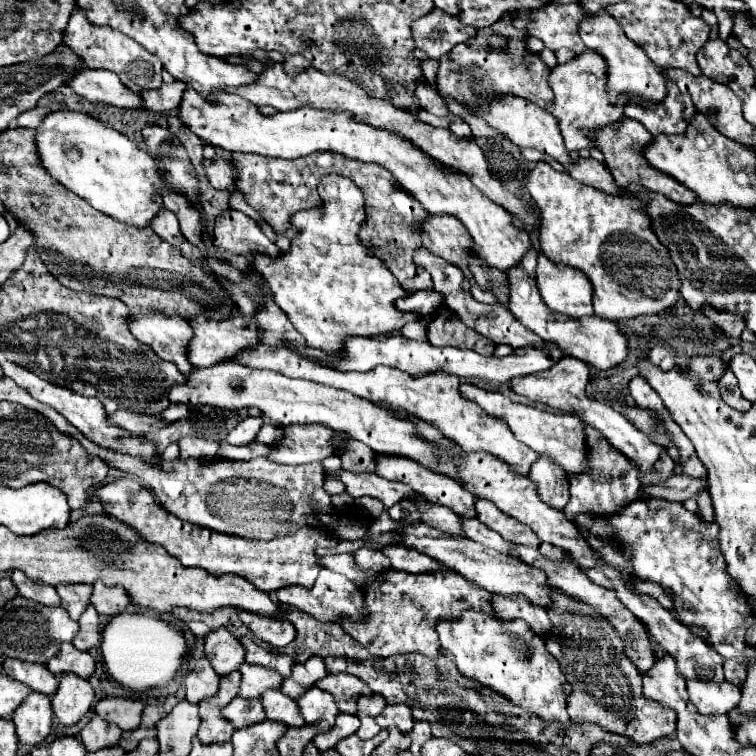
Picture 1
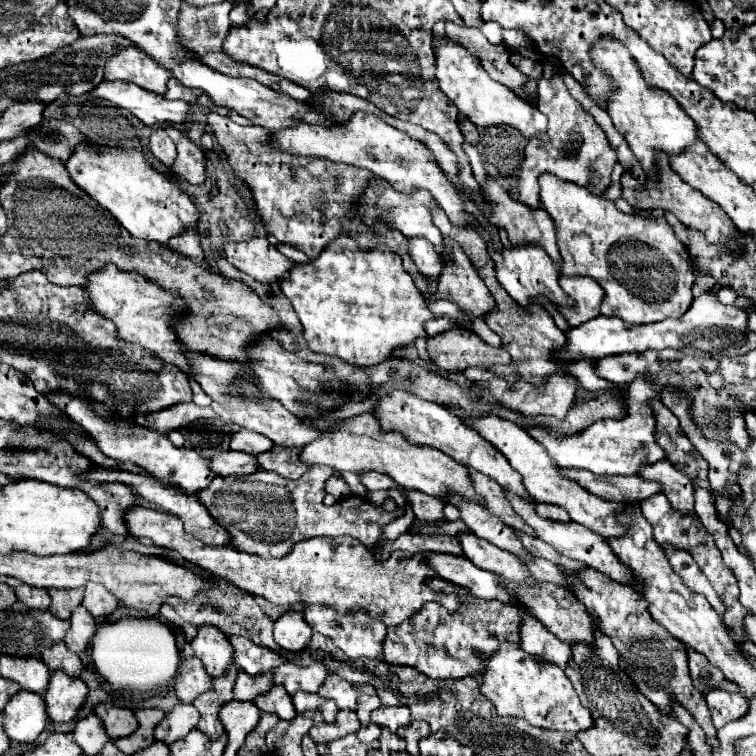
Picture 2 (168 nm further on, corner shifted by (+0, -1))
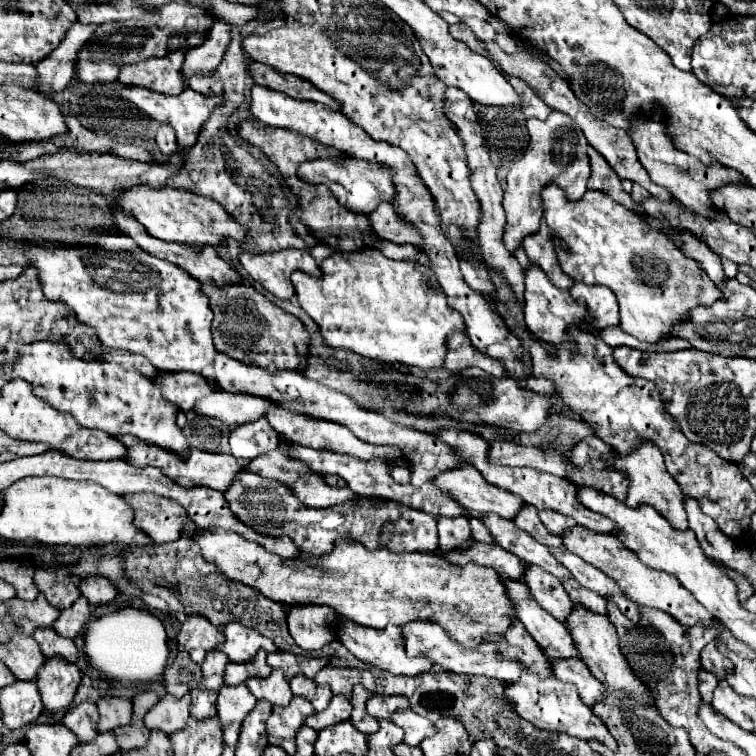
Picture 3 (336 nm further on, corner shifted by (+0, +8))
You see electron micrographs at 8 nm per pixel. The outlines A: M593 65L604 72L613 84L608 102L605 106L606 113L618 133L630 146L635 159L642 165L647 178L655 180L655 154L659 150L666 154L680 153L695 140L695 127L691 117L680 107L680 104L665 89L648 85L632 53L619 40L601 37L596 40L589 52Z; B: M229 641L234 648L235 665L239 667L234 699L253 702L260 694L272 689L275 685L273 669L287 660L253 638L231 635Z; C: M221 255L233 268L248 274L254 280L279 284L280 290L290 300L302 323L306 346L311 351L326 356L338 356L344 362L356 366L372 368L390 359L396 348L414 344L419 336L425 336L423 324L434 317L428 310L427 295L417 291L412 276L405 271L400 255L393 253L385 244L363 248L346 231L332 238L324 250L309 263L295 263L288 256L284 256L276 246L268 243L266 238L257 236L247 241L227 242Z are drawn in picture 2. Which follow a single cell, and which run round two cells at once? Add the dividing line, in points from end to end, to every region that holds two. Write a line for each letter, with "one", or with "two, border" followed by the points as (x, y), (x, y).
A: one
B: two, border (239, 669), (241, 668), (253, 675), (266, 671), (272, 672)
C: two, border (295, 263), (289, 269), (287, 277), (278, 279), (275, 282)

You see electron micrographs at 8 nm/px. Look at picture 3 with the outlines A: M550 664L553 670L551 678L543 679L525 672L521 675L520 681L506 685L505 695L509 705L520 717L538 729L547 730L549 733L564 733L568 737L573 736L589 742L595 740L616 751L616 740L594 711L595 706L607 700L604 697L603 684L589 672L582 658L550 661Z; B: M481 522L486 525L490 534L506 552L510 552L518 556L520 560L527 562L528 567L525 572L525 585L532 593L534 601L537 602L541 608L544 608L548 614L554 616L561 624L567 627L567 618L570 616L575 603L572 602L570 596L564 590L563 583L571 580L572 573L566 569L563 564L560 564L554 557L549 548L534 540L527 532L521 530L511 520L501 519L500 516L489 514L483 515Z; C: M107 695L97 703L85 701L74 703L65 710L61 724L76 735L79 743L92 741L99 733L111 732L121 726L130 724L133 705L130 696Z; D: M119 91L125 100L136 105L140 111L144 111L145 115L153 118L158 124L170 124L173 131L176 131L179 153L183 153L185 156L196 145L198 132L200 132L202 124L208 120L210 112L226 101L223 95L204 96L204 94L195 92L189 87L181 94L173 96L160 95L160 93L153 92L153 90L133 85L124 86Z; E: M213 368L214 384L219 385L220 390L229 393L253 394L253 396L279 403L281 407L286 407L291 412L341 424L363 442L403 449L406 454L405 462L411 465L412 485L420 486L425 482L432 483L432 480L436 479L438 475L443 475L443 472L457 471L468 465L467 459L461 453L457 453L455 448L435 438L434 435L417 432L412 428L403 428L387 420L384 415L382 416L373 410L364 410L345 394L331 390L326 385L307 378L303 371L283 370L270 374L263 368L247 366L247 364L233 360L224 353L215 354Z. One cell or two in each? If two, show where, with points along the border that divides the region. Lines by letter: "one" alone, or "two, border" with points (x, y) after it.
A: two, border (553, 677), (570, 683), (576, 689), (579, 699), (586, 706), (593, 709)
B: two, border (528, 565), (533, 564), (541, 567), (554, 575), (562, 583)
C: two, border (97, 703), (96, 711), (98, 718), (95, 728), (98, 733)
D: one
E: one

